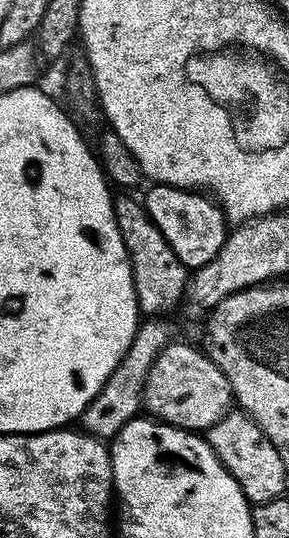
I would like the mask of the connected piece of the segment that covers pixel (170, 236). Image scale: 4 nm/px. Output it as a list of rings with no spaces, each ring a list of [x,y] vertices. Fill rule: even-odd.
[[[159,183],[153,184],[151,188],[148,194],[143,194],[144,209],[150,215],[150,219],[154,219],[154,227],[162,231],[162,239],[170,243],[170,251],[178,255],[184,268],[189,271],[195,271],[210,263],[222,249],[230,232],[223,209],[211,196],[200,191],[179,189],[173,185]]]

